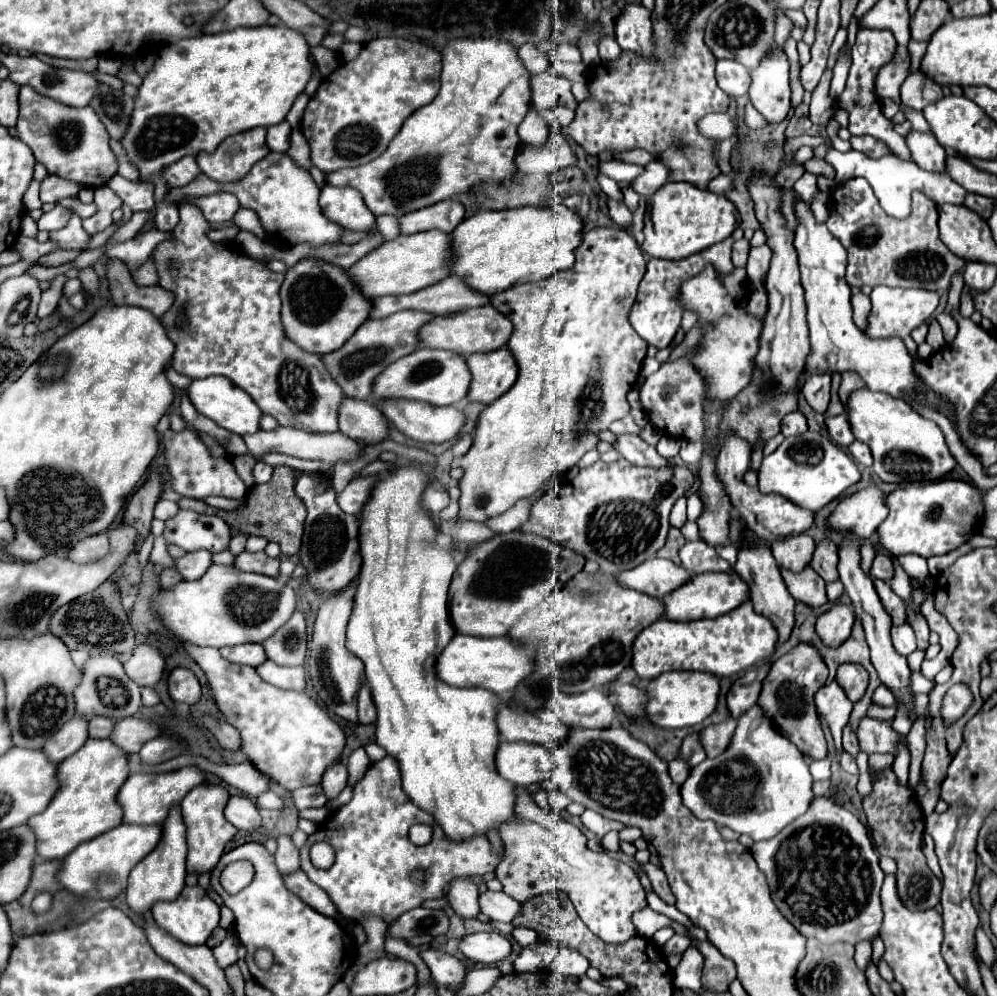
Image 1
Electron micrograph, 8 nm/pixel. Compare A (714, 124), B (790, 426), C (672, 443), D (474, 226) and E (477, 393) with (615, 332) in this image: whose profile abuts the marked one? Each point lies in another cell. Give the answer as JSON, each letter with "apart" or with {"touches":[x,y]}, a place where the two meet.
{"A":"apart","B":"apart","C":"apart","D":{"touches":[547,276]},"E":{"touches":[517,369]}}

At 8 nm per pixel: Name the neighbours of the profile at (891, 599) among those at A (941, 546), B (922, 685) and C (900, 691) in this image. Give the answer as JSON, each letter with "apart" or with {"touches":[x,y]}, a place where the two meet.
{"A":"apart","B":"apart","C":{"touches":[882,603]}}

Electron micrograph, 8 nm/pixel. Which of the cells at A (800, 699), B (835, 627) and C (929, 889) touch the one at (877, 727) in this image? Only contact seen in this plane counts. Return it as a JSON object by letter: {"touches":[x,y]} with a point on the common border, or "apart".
{"A":"apart","B":"apart","C":{"touches":[882,753]}}

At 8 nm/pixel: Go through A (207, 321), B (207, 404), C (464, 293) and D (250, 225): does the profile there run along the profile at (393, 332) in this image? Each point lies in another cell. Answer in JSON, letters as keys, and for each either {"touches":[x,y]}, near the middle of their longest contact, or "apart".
{"A":{"touches":[331,377]},"B":"apart","C":{"touches":[403,310]},"D":"apart"}

